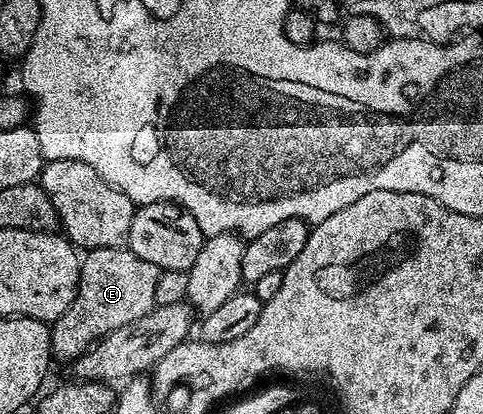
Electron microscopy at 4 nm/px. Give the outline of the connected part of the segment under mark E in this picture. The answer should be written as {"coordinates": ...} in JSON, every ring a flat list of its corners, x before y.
{"coordinates":[[116,246,115,248,99,248,98,250,90,250,81,259,81,275,79,276,79,284,75,292,75,300,71,300,71,308,67,308,67,312,63,312,63,316,59,316,51,323,49,332,49,348,54,359,66,358,72,360,79,357,80,354,85,353,90,346,108,336,111,332,115,332,115,328,123,328,123,324,131,324,131,320,139,320,139,316,147,316,147,312,153,309,155,300,155,284,159,284,159,276,162,270,155,264,147,264,147,260,139,260,139,256,135,256,128,248]]}

